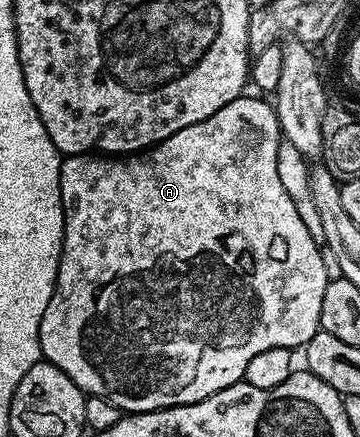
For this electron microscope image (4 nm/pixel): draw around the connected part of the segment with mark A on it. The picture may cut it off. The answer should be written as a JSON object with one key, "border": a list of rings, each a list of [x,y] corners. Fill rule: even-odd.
{"border":[[[239,97],[232,100],[228,105],[224,105],[224,109],[216,109],[216,113],[212,113],[212,117],[208,117],[196,125],[188,125],[188,129],[180,129],[180,133],[172,133],[172,137],[160,141],[154,147],[147,147],[141,153],[130,153],[125,157],[107,157],[102,153],[87,153],[85,155],[67,155],[62,160],[60,193],[62,194],[62,208],[66,210],[66,224],[64,225],[62,256],[52,301],[48,301],[48,309],[44,309],[44,317],[40,317],[38,340],[42,350],[42,359],[61,369],[87,396],[104,397],[108,401],[112,401],[112,405],[116,405],[124,413],[163,411],[166,407],[179,407],[196,401],[204,401],[204,397],[212,397],[212,393],[220,393],[220,389],[228,389],[233,383],[243,382],[246,378],[248,361],[252,361],[252,357],[256,357],[256,353],[264,353],[264,349],[273,347],[305,348],[306,343],[312,341],[312,337],[320,329],[320,304],[324,302],[324,289],[328,282],[327,260],[324,258],[323,248],[316,241],[312,241],[312,233],[308,233],[304,221],[300,221],[300,213],[296,213],[296,205],[292,205],[292,197],[288,197],[288,193],[284,193],[284,185],[280,185],[280,173],[276,173],[276,153],[280,142],[277,111],[269,102],[265,103],[262,99],[246,98]]]}

